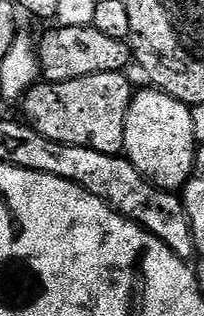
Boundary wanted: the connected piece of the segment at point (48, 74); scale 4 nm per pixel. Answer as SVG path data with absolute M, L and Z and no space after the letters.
M53 26L53 31L48 31L38 39L38 54L40 57L40 74L43 82L61 83L62 81L78 81L78 77L90 77L94 73L114 73L124 71L127 63L133 62L132 48L125 40L106 37L106 33L98 33L96 27L61 27Z

